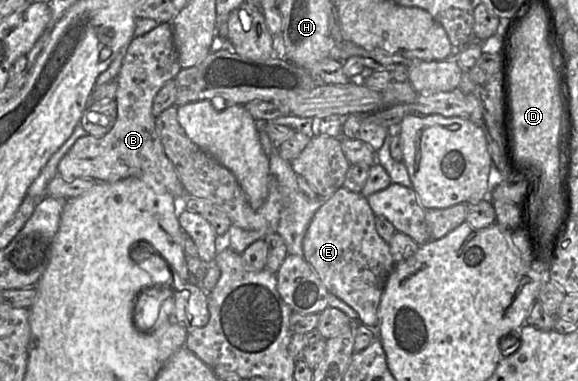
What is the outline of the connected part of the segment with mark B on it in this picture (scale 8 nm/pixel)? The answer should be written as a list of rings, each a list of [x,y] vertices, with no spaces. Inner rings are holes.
[[[170,23],[159,24],[143,36],[134,37],[128,44],[116,78],[118,113],[113,128],[103,137],[86,135],[79,138],[60,160],[57,174],[66,181],[86,178],[96,182],[115,182],[137,177],[151,186],[163,186],[176,199],[185,199],[188,195],[165,153],[152,114],[156,95],[181,69]]]

